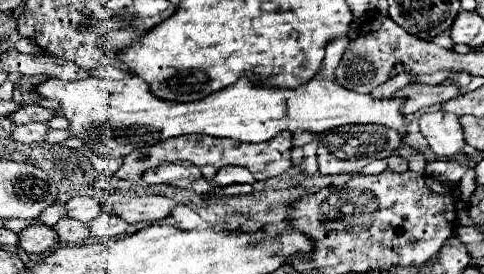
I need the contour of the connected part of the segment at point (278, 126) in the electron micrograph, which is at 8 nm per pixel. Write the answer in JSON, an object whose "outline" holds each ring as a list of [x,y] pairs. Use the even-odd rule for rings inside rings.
{"outline":[[[347,35],[331,39],[325,48],[323,65],[317,75],[309,83],[295,89],[269,89],[263,85],[253,85],[249,79],[239,79],[237,83],[199,101],[171,103],[151,95],[147,83],[133,75],[121,81],[93,77],[83,81],[47,79],[39,83],[35,91],[45,99],[59,101],[63,115],[69,119],[67,131],[71,137],[91,145],[93,151],[103,157],[125,157],[135,149],[189,133],[229,137],[241,143],[263,143],[273,139],[279,131],[301,129],[323,133],[351,123],[379,123],[395,129],[399,135],[405,135],[407,129],[403,125],[401,113],[405,99],[371,99],[369,95],[349,91],[335,81],[334,72],[347,45]]]}

